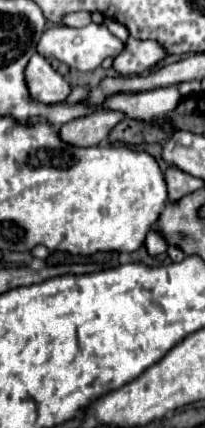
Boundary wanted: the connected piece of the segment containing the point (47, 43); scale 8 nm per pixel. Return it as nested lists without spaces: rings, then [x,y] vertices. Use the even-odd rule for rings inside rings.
[[[89,23],[83,29],[71,29],[67,25],[55,25],[49,27],[47,31],[43,31],[39,43],[37,43],[37,53],[41,53],[47,59],[57,59],[67,63],[69,67],[75,67],[79,71],[93,71],[97,69],[103,59],[119,55],[119,51],[123,51],[123,41],[117,39],[105,23]]]

